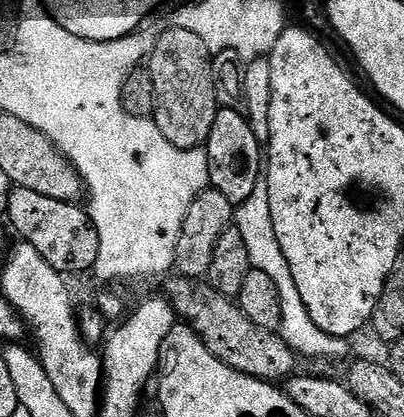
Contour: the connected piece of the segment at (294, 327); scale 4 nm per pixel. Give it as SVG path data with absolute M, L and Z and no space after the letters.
M261 177L258 185L254 185L254 193L246 197L246 201L238 204L234 211L234 225L238 233L242 233L242 242L250 253L253 271L268 274L278 289L278 297L282 301L282 321L278 334L284 338L286 345L294 349L297 356L308 359L340 359L348 351L349 340L339 335L331 335L318 325L314 325L314 317L306 313L306 305L302 305L302 297L298 293L298 285L294 285L294 277L290 273L290 264L282 254L282 245L278 245L278 233L274 233L274 217L270 217L270 183Z

